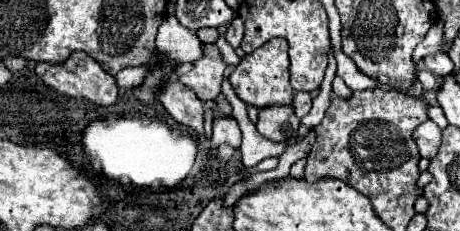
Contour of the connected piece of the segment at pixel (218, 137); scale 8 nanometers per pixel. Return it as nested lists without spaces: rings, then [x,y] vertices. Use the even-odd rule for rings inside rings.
[[[223,117],[223,119],[213,121],[211,147],[217,149],[221,143],[229,143],[233,147],[241,145],[241,131],[239,131],[239,125],[233,117]]]

